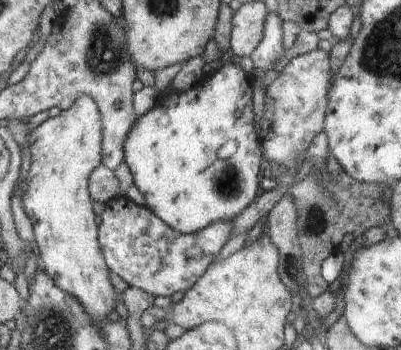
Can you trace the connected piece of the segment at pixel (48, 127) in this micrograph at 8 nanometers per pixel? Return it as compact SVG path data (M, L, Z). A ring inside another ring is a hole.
M80 95L76 97L76 100L73 101L72 105L65 110L62 110L60 115L56 117L50 117L48 120L40 123L38 127L30 131L28 134L30 151L31 151L31 165L29 169L29 175L26 180L26 191L21 193L22 203L24 208L24 213L28 216L28 219L32 222L32 231L34 231L35 245L38 246L38 255L39 255L39 267L56 283L56 287L60 287L64 293L76 297L76 301L84 307L84 311L90 315L90 319L94 323L100 323L100 321L105 321L106 316L110 311L114 310L116 307L116 297L118 297L118 290L112 285L110 281L110 270L107 266L107 263L104 261L104 256L102 255L102 249L100 249L100 244L98 243L97 238L97 226L96 226L96 216L92 210L92 198L89 194L88 180L90 173L102 164L102 118L100 115L100 110L96 101L88 95Z

